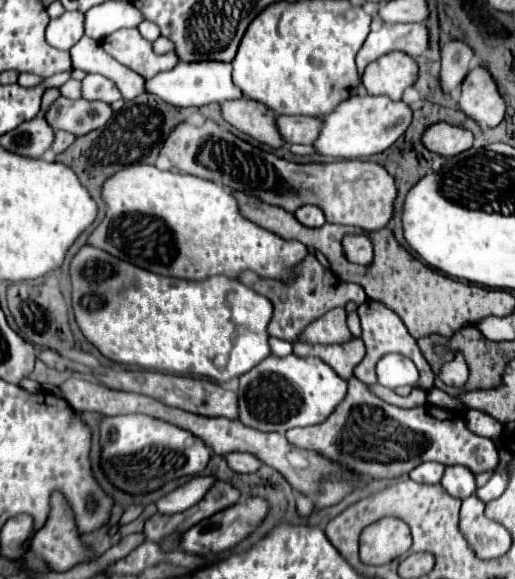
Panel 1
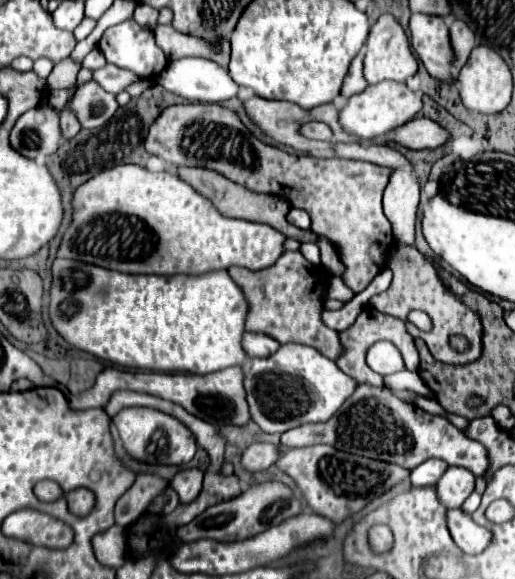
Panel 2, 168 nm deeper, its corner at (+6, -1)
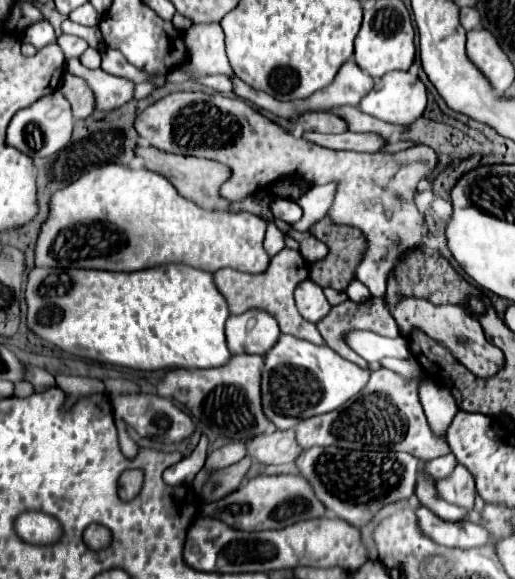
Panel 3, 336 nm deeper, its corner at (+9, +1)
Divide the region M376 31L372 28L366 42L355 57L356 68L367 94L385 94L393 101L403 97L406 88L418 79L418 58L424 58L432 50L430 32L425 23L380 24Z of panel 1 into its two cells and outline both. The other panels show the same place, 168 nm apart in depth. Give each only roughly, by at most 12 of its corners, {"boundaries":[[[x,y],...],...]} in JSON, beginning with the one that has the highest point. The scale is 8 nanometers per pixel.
{"boundaries":[[[425,23],[372,28],[356,54],[359,76],[390,51],[417,60],[432,50]],[[404,51],[378,56],[361,75],[367,94],[393,101],[418,79]]]}

